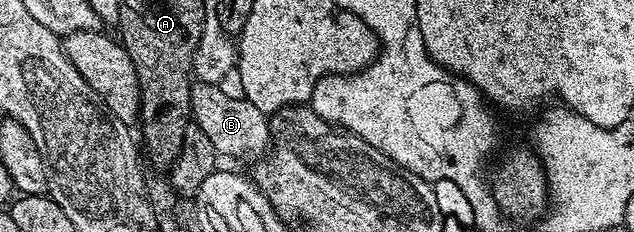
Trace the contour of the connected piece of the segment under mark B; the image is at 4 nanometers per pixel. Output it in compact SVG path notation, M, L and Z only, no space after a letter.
M195 82L191 85L191 118L213 142L220 157L236 156L239 160L255 160L268 155L271 147L271 124L268 117L248 100L229 98L218 84Z

